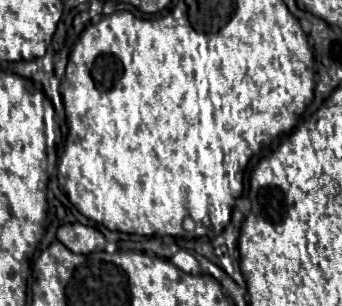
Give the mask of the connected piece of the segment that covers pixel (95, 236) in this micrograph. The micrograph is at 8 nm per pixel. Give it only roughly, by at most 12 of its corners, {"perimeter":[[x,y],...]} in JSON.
{"perimeter":[[82,224],[58,228],[58,240],[74,254],[102,252],[102,232]]}

